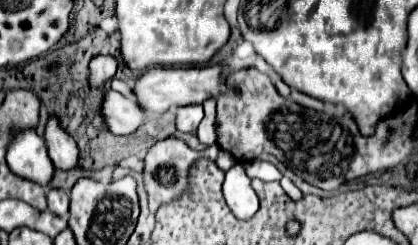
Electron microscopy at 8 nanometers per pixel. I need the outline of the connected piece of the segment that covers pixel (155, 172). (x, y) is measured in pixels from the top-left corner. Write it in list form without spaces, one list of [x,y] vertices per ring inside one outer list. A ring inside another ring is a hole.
[[[173,136],[157,142],[157,144],[147,152],[147,158],[145,158],[145,188],[147,188],[147,194],[149,194],[151,214],[155,214],[159,206],[163,206],[163,204],[179,198],[179,196],[185,192],[187,182],[189,182],[189,180],[187,180],[187,170],[189,170],[189,166],[191,166],[197,158],[205,156],[205,158],[215,160],[217,152],[219,152],[217,146],[209,146],[209,148],[203,150],[203,152],[191,150],[183,140],[173,138]]]

